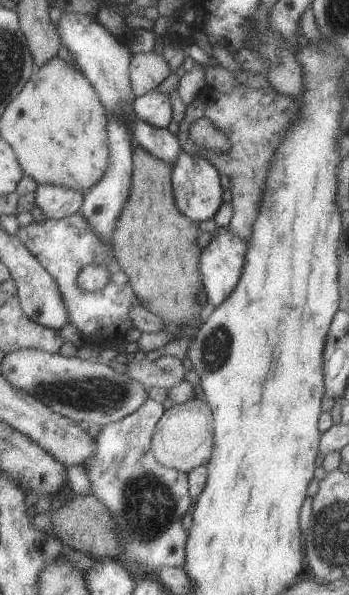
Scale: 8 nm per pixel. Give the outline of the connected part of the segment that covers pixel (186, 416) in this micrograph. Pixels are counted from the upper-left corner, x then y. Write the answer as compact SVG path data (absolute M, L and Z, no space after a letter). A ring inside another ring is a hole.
M196 398L164 410L154 425L154 433L150 439L152 457L155 457L162 467L184 473L196 466L205 465L210 459L212 446L213 415L208 404Z

